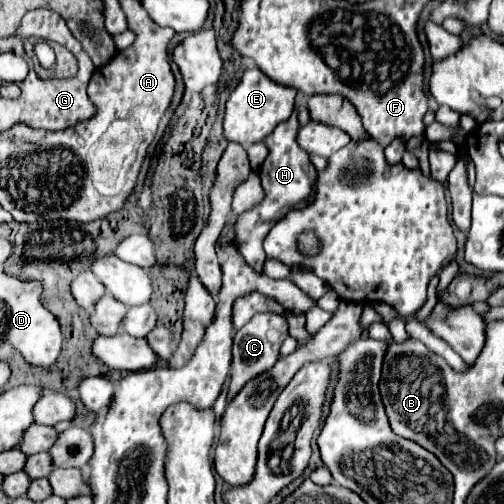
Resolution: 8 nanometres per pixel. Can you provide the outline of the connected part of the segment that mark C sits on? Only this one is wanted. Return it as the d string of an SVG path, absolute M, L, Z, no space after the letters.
M260 313L254 315L242 329L236 331L234 335L234 345L232 345L232 379L230 379L230 391L228 395L234 397L238 389L242 389L244 381L250 381L258 373L270 369L278 361L278 349L288 337L288 325L286 319L278 313Z

